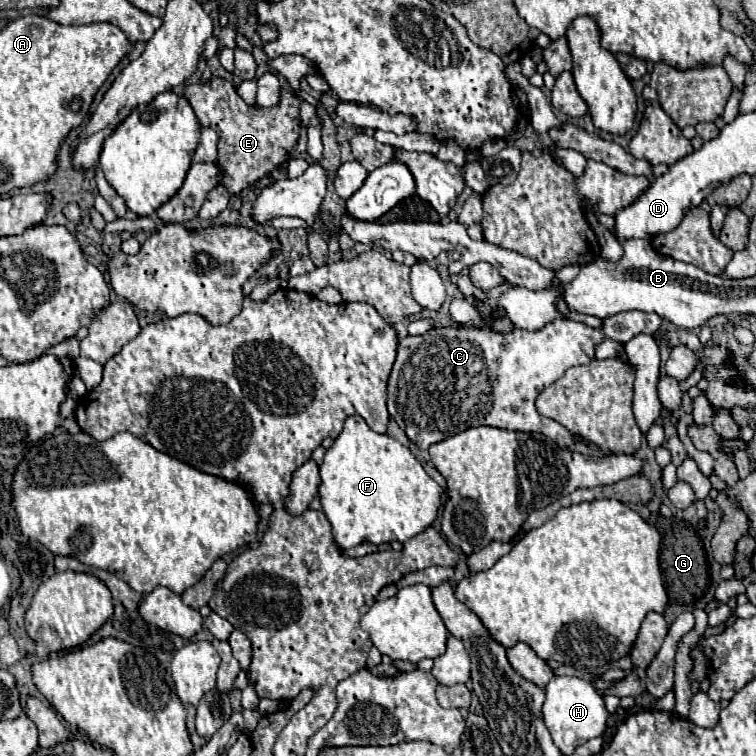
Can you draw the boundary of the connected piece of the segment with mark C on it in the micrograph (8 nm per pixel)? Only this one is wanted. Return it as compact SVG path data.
M628 311L606 317L598 329L572 319L560 319L534 333L522 329L496 333L472 327L434 327L418 337L408 335L398 343L398 355L388 379L388 413L420 449L480 425L542 433L562 449L568 449L576 443L576 435L542 417L534 407L536 397L560 379L566 369L590 363L596 345L604 339L626 345L640 333L654 335L660 323L658 315Z

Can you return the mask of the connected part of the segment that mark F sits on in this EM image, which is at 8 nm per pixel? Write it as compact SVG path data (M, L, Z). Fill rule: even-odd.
M360 415L344 421L342 433L324 455L320 479L320 503L340 549L362 543L406 543L432 525L442 505L442 487L424 471L410 449L372 431Z

